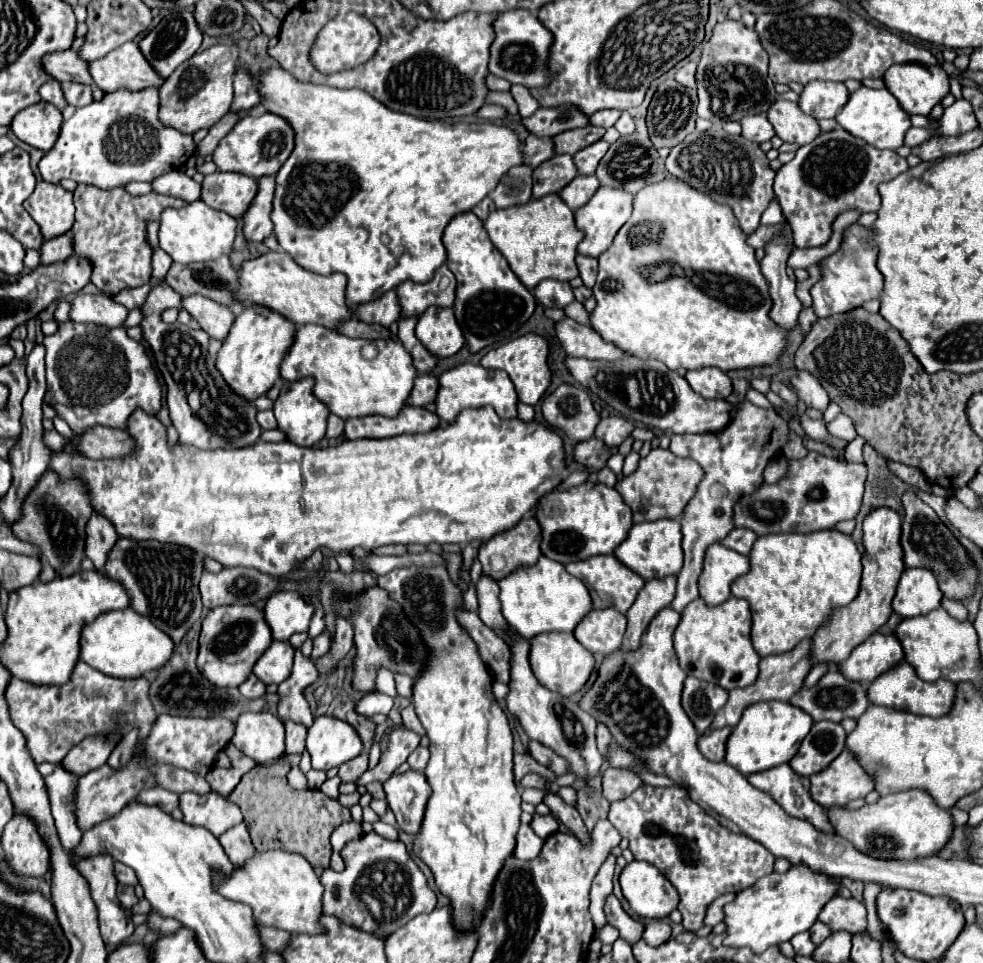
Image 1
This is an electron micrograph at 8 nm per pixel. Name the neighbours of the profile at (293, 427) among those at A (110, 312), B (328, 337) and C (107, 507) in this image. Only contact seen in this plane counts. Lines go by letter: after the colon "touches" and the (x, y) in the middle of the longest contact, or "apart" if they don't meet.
A: apart
B: touches (313, 390)
C: touches (301, 445)

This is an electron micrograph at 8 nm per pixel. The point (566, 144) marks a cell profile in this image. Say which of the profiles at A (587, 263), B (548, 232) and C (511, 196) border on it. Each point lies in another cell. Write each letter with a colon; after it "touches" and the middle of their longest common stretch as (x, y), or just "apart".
A: apart
B: apart
C: apart

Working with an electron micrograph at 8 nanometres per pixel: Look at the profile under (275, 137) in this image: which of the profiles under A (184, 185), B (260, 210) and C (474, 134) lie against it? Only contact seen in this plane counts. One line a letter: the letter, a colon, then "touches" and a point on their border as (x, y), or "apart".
A: apart
B: touches (265, 174)
C: touches (294, 134)

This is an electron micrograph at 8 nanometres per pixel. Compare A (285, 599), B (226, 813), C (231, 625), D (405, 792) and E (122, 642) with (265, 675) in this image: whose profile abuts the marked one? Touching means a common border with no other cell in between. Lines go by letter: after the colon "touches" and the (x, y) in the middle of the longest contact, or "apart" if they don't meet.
A: touches (280, 641)
B: apart
C: touches (259, 657)
D: apart
E: apart

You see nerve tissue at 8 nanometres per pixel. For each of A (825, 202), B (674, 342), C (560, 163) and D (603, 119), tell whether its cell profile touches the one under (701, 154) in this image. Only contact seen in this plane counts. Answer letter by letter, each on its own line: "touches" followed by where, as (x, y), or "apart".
A: touches (772, 185)
B: touches (713, 201)
C: apart
D: apart

